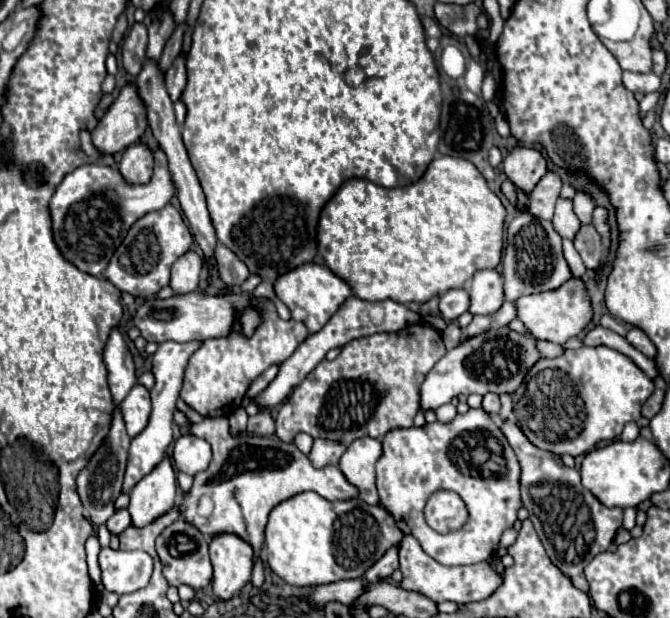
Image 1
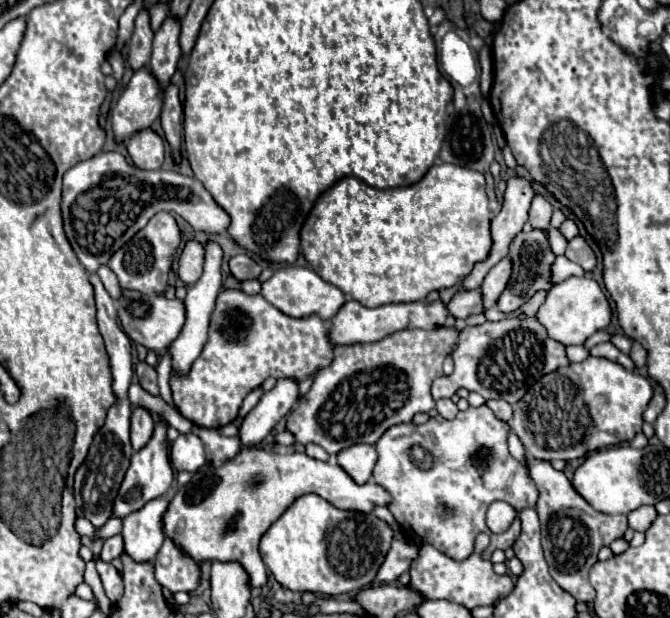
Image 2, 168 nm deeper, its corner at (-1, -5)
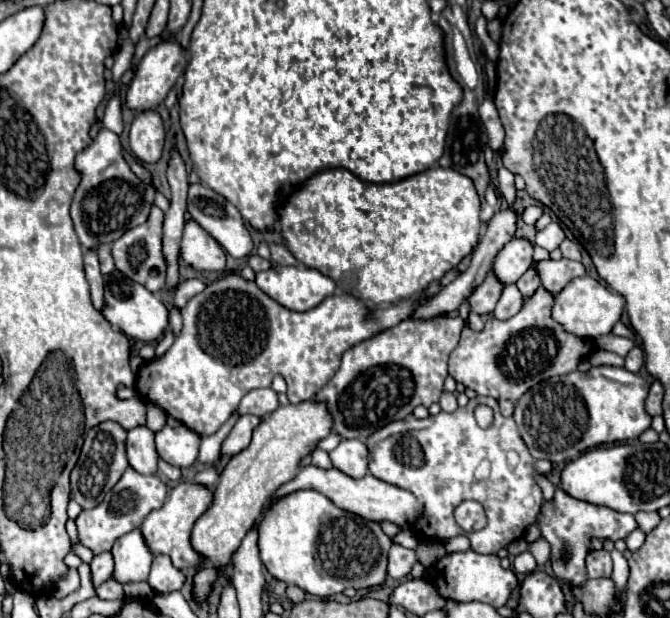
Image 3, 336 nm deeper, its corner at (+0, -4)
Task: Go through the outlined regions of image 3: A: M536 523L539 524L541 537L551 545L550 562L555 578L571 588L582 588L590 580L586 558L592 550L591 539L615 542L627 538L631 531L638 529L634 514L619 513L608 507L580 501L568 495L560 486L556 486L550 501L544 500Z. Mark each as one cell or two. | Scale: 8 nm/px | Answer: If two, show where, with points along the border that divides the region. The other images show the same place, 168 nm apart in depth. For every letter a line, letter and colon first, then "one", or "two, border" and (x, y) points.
A: one

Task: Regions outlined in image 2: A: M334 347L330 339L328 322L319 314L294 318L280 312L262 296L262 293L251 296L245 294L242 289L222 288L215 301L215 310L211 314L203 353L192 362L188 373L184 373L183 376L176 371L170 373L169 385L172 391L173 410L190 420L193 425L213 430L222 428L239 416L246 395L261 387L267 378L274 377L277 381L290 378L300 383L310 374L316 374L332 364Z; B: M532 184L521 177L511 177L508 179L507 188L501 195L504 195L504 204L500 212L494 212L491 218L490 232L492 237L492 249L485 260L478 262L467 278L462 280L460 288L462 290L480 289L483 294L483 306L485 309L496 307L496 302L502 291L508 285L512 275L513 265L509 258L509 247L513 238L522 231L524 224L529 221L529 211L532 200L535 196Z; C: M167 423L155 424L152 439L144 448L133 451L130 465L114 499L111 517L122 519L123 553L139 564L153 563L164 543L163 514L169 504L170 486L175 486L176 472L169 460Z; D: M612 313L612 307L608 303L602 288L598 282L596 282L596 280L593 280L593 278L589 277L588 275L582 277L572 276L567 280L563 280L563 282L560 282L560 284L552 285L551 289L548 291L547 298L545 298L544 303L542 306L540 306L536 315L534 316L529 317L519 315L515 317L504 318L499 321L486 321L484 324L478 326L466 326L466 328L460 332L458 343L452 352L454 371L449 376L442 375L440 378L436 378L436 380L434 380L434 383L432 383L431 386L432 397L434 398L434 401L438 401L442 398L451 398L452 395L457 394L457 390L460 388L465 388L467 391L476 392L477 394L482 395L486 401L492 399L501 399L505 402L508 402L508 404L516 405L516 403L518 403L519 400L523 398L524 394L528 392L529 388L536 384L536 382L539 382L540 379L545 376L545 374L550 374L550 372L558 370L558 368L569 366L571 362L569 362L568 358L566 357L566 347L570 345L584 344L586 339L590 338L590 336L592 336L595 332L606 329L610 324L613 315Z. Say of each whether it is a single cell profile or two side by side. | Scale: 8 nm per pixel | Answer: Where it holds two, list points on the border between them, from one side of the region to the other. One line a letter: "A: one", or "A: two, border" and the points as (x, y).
A: one
B: two, border (508, 256), (504, 256), (485, 275), (479, 288)
C: two, border (167, 496), (151, 499), (140, 509), (122, 519)
D: two, border (535, 315), (544, 327), (547, 335), (559, 341), (565, 347)

